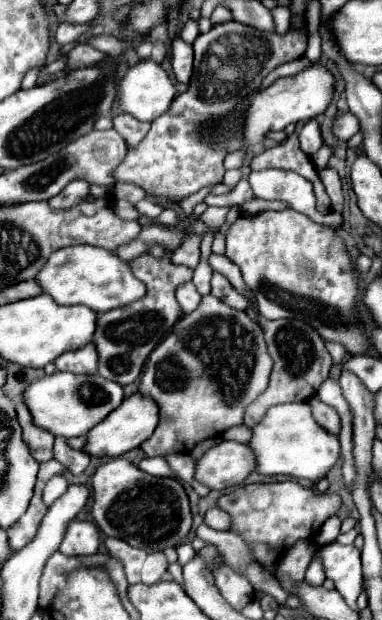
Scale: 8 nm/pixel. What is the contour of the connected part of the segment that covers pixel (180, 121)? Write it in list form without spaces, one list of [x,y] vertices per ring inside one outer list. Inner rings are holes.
[[[230,21],[230,23],[214,25],[208,33],[198,35],[192,47],[194,47],[194,73],[192,73],[188,91],[178,95],[174,103],[170,105],[170,109],[164,115],[160,115],[156,121],[152,121],[152,129],[148,131],[144,141],[136,149],[128,151],[124,161],[112,173],[116,183],[132,183],[142,187],[148,195],[166,195],[174,201],[180,201],[208,185],[222,183],[222,177],[224,177],[222,161],[226,153],[220,147],[210,145],[206,139],[198,135],[200,125],[234,111],[236,105],[242,101],[242,97],[258,91],[262,85],[262,79],[278,65],[300,59],[306,51],[306,31],[288,31],[286,35],[260,33],[252,27]]]

